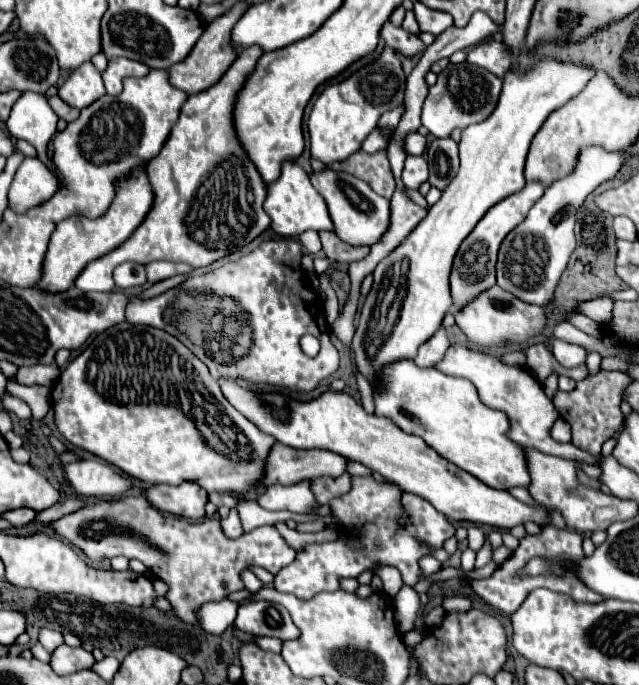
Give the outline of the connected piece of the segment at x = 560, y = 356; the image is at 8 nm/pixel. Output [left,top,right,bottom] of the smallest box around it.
[552,340,586,368]

